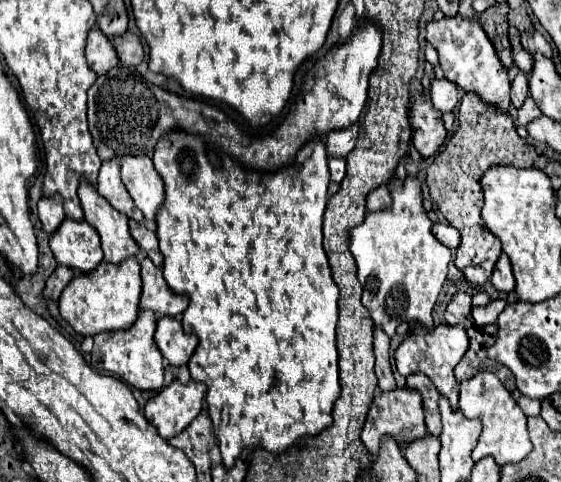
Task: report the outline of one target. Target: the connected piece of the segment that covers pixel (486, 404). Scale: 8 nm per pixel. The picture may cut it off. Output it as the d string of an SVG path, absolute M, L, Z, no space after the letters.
M481 371L475 377L463 381L459 395L459 409L465 413L465 417L479 419L483 423L483 433L477 441L477 447L473 449L473 461L491 455L499 465L507 465L507 463L519 463L523 457L531 453L533 447L527 435L527 417L495 373Z

